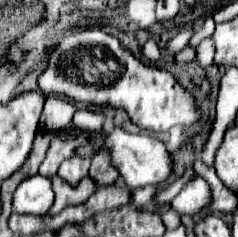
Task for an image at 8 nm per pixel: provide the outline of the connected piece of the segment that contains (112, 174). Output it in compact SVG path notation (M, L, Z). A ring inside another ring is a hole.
M95 154L91 158L91 168L89 168L89 176L97 182L97 186L113 186L119 180L119 172L115 168L111 168L109 164L109 156L103 154Z

